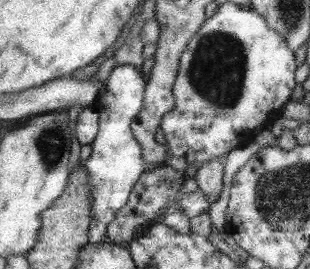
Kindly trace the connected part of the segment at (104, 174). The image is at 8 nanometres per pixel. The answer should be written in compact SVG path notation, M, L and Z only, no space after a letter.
M130 64L114 67L106 82L106 92L92 104L99 113L99 132L91 144L92 154L82 162L87 170L87 181L91 188L92 204L90 214L93 218L88 229L88 243L109 241L108 224L116 213L128 202L137 180L146 170L142 158L142 146L130 129L134 117L142 110L146 76Z

